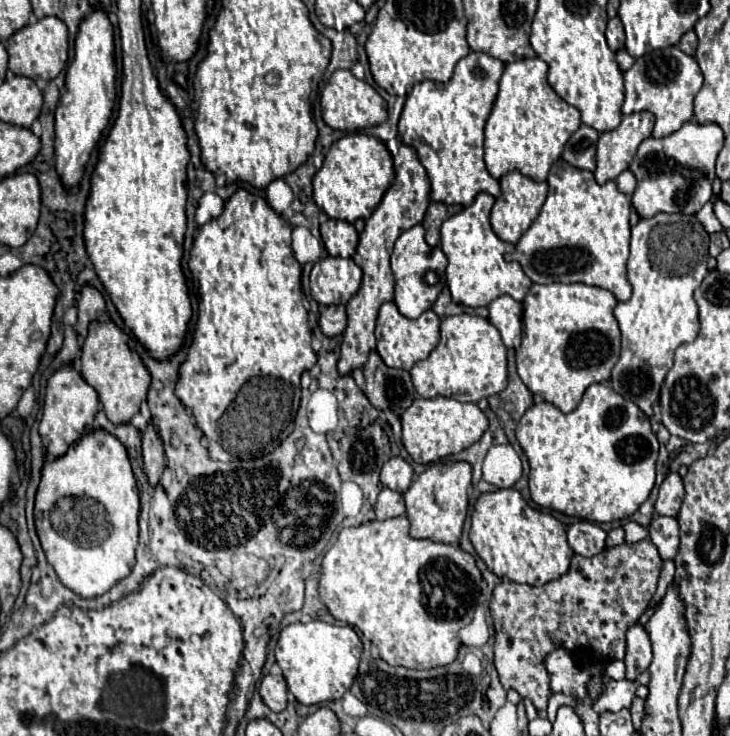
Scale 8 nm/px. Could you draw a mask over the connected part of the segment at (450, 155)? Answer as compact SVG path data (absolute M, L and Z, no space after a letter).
M472 51L470 55L458 61L454 75L448 83L422 81L414 85L412 93L408 95L404 111L398 121L398 133L404 143L416 147L418 157L422 165L426 167L430 183L432 183L432 201L442 201L448 205L470 205L476 193L482 193L482 191L494 197L500 197L500 183L488 173L484 165L484 125L492 111L492 105L498 93L498 81L504 73L504 67L506 65L500 59L494 59L486 53Z

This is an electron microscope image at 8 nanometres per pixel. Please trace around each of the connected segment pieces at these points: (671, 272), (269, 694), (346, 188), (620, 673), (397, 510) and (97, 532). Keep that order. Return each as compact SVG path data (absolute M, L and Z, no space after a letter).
M658 213L650 219L640 219L632 227L630 237L630 257L628 257L628 279L632 285L632 297L620 301L614 307L614 317L622 329L622 355L612 369L610 385L620 395L634 401L646 415L652 415L652 407L658 401L660 385L674 363L674 349L682 343L694 341L700 331L698 305L692 297L694 289L706 277L708 261L708 233L694 215L682 213Z
M266 675L260 683L260 695L272 711L282 711L286 707L286 679L282 675Z
M350 133L350 135L344 135L342 139L338 139L330 147L330 151L324 157L322 167L316 171L316 175L314 175L314 201L328 217L354 223L356 219L368 219L372 215L372 211L378 207L382 195L392 185L392 181L394 181L394 163L392 163L392 155L386 149L386 145L376 137L370 137L364 133Z
M614 660L612 663L608 663L606 667L606 675L614 680L625 678L625 671L626 667L622 660Z
M384 487L380 491L380 495L378 495L378 501L376 501L374 511L376 511L376 519L390 519L390 517L404 515L406 513L406 507L404 507L402 493Z
M102 429L92 431L76 441L76 445L72 445L64 457L44 463L34 507L36 531L46 559L54 567L58 579L82 599L100 597L120 579L130 575L136 563L134 551L138 545L138 511L138 487L132 475L128 453L124 445L110 433L104 433Z

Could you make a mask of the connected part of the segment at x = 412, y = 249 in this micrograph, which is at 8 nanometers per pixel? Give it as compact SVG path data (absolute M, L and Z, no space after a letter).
M414 225L412 229L404 231L398 237L390 261L392 261L394 279L396 279L394 303L398 305L398 309L404 317L416 319L434 305L436 297L446 287L446 265L448 265L446 255L442 253L440 247L430 247L426 243L422 225Z

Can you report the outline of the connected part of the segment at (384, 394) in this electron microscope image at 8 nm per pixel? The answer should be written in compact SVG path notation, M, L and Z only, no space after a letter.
M370 351L362 373L366 383L366 397L376 409L404 411L408 405L412 405L414 385L410 381L410 373L386 367L376 351Z

